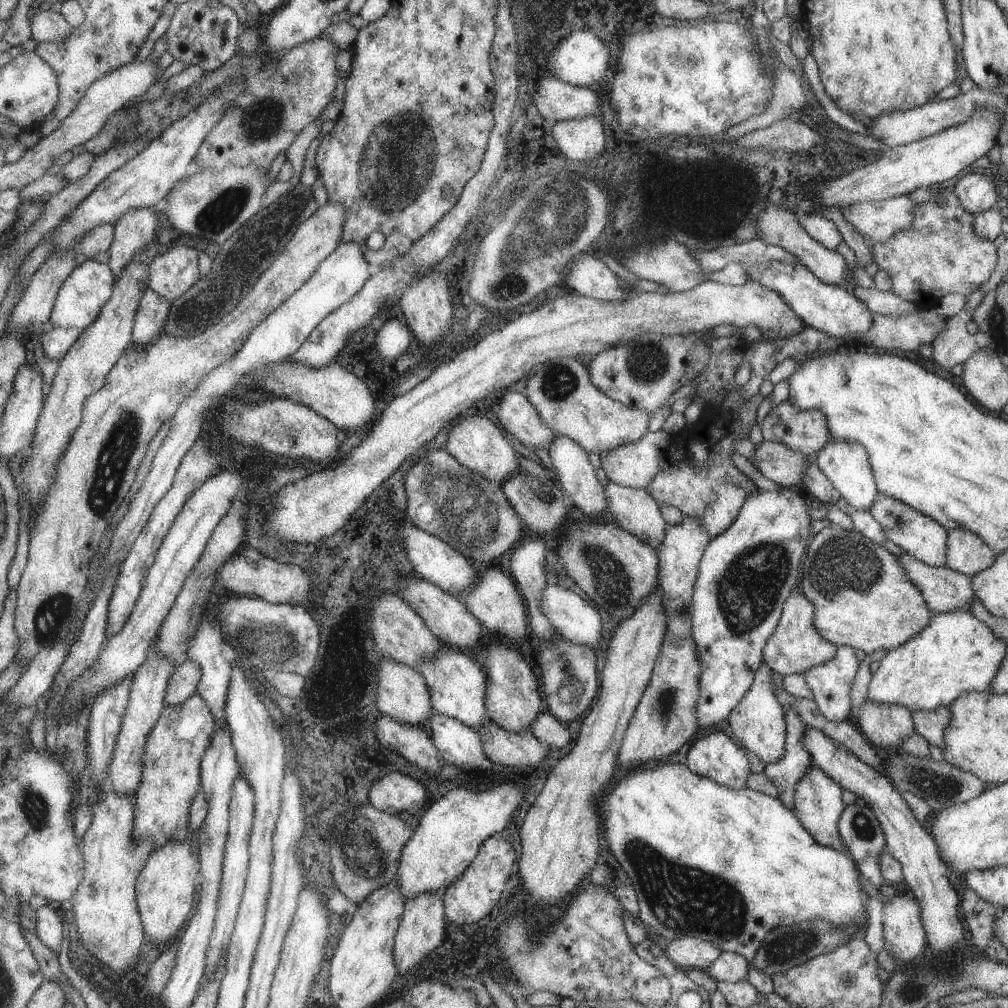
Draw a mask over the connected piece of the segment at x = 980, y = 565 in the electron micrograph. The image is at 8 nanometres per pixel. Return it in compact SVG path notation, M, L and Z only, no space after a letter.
M955 528L946 536L946 562L943 567L972 577L994 563L994 552L982 537L964 528Z

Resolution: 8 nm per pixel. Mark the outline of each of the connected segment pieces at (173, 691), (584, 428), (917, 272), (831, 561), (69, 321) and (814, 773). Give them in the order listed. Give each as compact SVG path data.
M187 658L176 672L171 676L168 686L166 705L184 704L198 693L199 684L203 678L203 668L199 660Z
M557 357L535 368L525 384L527 400L535 407L543 424L556 435L574 440L587 454L598 454L634 443L651 432L652 411L629 408L608 397L591 380L584 359Z
M940 191L935 200L915 206L913 226L870 247L872 262L891 279L890 292L913 303L919 311L935 308L940 297L950 293L969 296L990 279L997 267L993 241L975 234L974 213L959 204L953 191Z
M838 526L821 528L811 537L803 566L802 579L798 586L802 595L814 604L814 628L836 647L843 645L861 650L865 654L881 648L888 648L890 651L917 635L932 619L932 613L925 608L926 598L922 590L906 578L897 558L860 532L842 530Z
M87 259L78 265L71 277L63 284L51 314L51 323L56 327L75 327L81 332L95 324L102 315L103 308L114 295L116 280L109 263L101 264L97 260Z
M811 764L811 767L807 768L803 774L803 779L798 781L791 810L818 844L831 846L838 852L846 853L846 846L843 844L842 836L838 830L838 820L846 808L841 802L842 792L842 786L837 781L831 780L818 765Z

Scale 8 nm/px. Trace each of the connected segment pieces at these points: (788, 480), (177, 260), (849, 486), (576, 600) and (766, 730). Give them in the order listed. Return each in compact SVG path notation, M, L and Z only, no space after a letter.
M773 441L753 445L753 454L748 460L777 487L789 488L801 487L802 472L809 464L809 456Z
M179 246L155 256L150 267L150 284L160 296L173 302L186 294L202 278L200 252Z
M841 439L829 442L817 451L814 460L829 482L839 491L841 505L849 505L856 509L867 509L875 496L876 484L866 452L855 441Z
M548 584L542 588L538 608L559 635L591 648L597 646L601 630L599 614L579 595L557 584Z
M764 662L754 672L753 684L727 717L731 732L762 763L777 762L783 756L786 724L781 702L777 700L773 672Z

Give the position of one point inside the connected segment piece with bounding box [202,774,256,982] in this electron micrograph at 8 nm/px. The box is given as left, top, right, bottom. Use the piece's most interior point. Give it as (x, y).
(236, 868)

